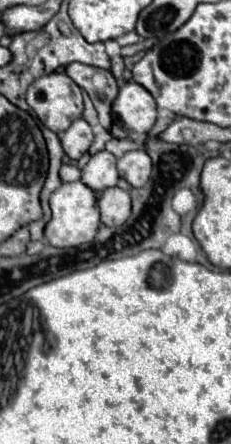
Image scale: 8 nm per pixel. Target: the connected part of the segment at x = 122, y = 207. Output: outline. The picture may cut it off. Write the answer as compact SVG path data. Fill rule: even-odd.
M111 187L99 193L97 205L101 211L101 223L107 227L123 225L131 213L131 197L119 187Z

